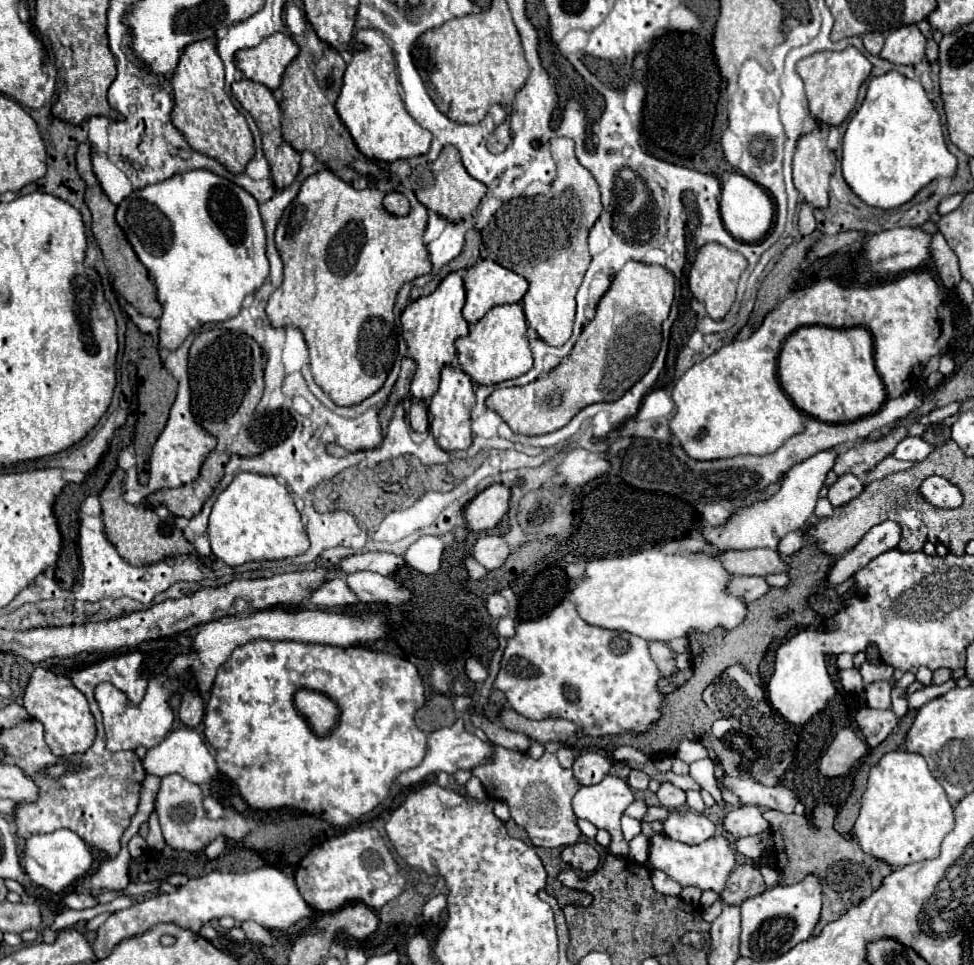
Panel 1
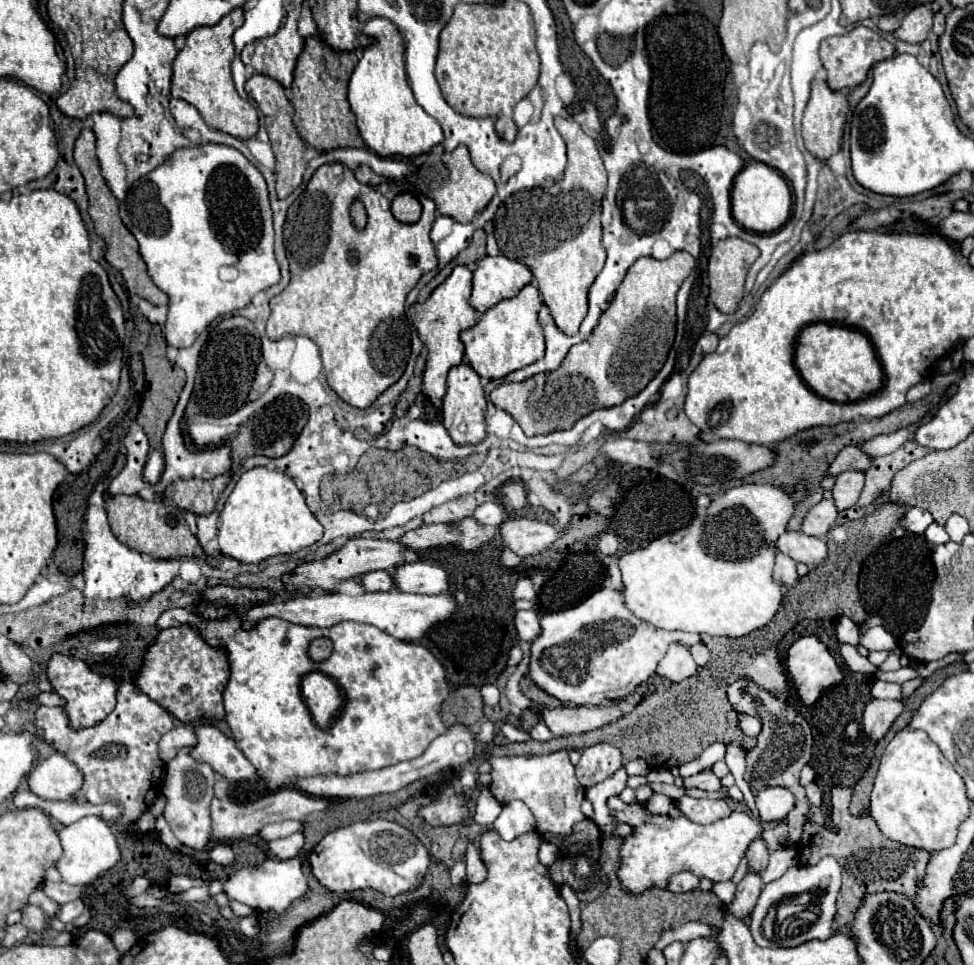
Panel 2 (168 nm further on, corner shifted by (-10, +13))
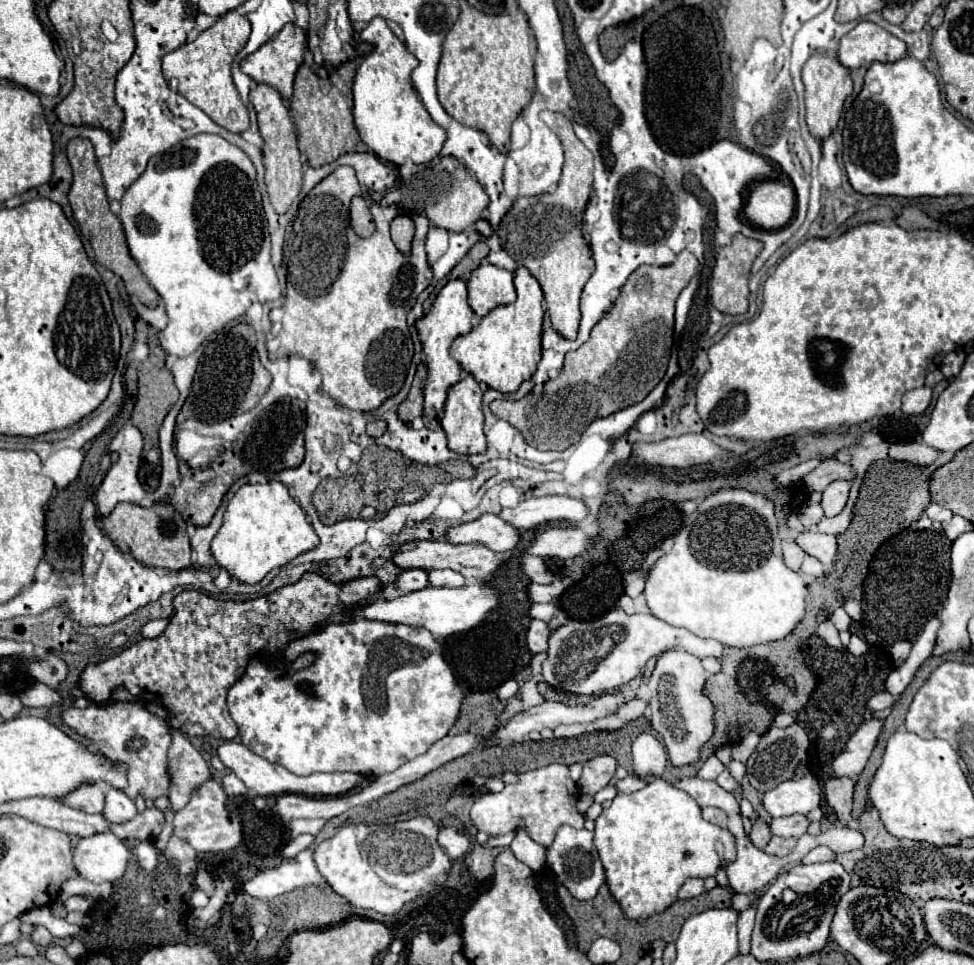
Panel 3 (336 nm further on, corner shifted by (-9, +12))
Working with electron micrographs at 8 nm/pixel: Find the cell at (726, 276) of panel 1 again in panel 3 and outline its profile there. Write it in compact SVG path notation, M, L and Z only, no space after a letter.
M738 234L732 238L732 244L720 248L720 252L716 254L716 264L710 276L710 288L712 288L712 306L722 314L744 314L748 310L750 266L760 254L760 250L762 250L762 244L758 240Z

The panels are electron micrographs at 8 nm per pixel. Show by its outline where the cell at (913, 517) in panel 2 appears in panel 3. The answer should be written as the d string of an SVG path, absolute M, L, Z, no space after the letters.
M930 504L930 506L924 510L924 516L928 516L928 518L934 520L934 522L946 522L946 520L952 518L952 512L946 510L946 508L942 508L942 506L938 506L938 504Z

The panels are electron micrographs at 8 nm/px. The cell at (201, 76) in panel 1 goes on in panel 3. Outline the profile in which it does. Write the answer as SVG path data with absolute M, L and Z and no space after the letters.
M232 10L220 16L214 26L200 32L194 42L186 42L180 48L166 54L162 62L164 78L178 94L182 94L188 102L204 110L218 126L236 134L250 128L250 118L232 82L230 64L234 56L246 46L248 36L250 36L248 18L244 14L238 14L238 10Z

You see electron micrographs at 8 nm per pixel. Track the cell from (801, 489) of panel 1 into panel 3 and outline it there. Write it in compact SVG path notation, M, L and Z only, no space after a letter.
M730 488L730 490L722 490L716 492L712 496L708 496L706 500L700 502L698 510L696 510L696 520L692 522L690 528L686 528L684 532L680 532L676 536L676 542L672 546L670 552L666 552L664 556L660 556L654 566L646 568L646 586L644 586L644 598L648 604L648 610L658 616L660 620L668 622L670 626L678 626L678 628L686 628L690 632L694 632L700 638L714 638L718 642L722 642L724 646L736 646L736 648L746 648L746 646L754 646L754 644L766 644L766 642L774 642L774 640L782 640L788 632L792 632L792 628L802 620L804 616L804 598L806 598L806 582L802 580L802 576L790 568L784 566L782 562L782 548L780 548L780 534L778 534L778 520L776 520L776 510L774 510L774 502L768 500L764 494L760 492L746 492L742 488Z

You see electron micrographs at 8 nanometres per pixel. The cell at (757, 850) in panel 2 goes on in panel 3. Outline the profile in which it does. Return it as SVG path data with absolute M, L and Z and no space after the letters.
M756 820L754 826L752 826L752 832L750 832L752 844L754 844L758 850L764 850L766 844L768 844L768 840L770 840L770 836L772 836L772 834L770 834L770 830L766 828L766 822Z

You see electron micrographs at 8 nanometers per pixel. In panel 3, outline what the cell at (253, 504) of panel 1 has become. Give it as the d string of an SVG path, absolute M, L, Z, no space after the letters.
M282 482L244 484L228 502L224 522L212 540L212 554L216 562L226 568L234 578L256 584L272 568L280 568L294 560L298 554L316 548L320 542L316 530L306 520L300 504L288 494Z

